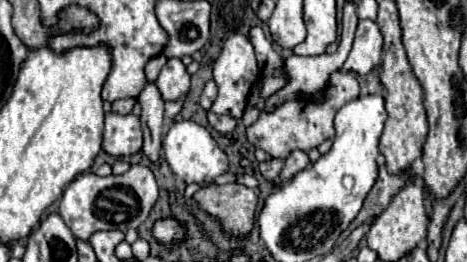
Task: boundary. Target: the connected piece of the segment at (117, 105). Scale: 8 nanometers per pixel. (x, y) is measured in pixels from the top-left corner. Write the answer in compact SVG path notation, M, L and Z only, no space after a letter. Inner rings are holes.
M121 98L121 100L115 100L111 104L111 112L117 112L117 114L129 114L131 108L135 104L135 98Z

